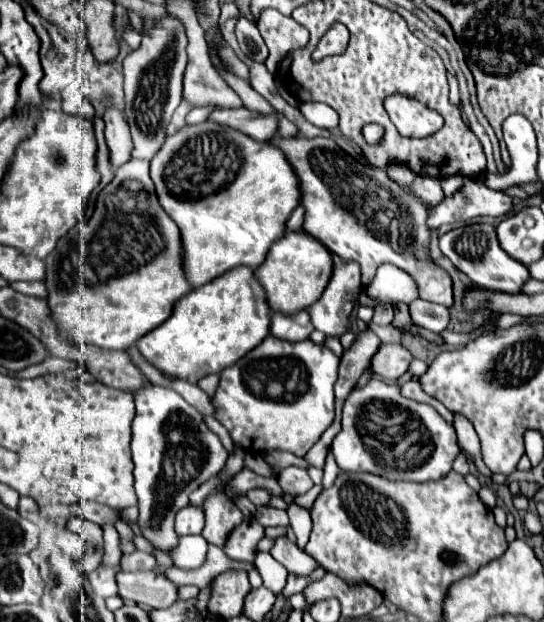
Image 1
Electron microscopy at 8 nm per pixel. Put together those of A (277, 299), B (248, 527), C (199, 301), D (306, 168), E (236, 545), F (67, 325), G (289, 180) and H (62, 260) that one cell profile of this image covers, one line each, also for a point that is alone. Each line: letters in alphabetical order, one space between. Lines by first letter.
A
B E
C
D
F H
G

